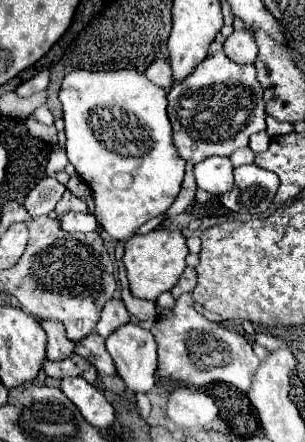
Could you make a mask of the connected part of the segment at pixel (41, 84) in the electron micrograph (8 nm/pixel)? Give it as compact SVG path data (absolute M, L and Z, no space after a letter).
M42 70L42 72L40 72L40 74L36 74L32 80L24 82L22 86L18 86L18 88L16 88L16 94L18 94L18 96L22 96L22 98L32 96L32 94L36 94L36 92L46 90L48 82L50 82L50 72L48 72L48 70Z

